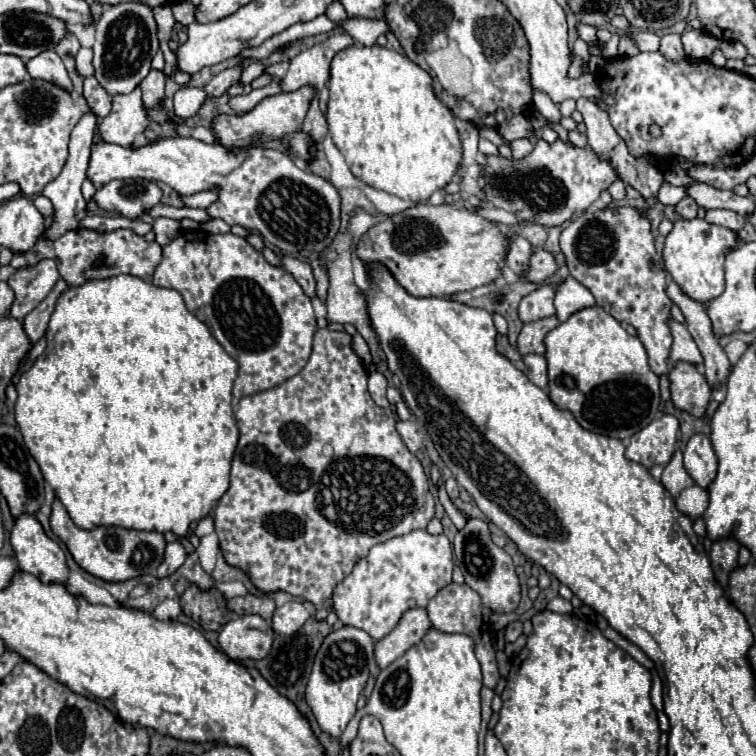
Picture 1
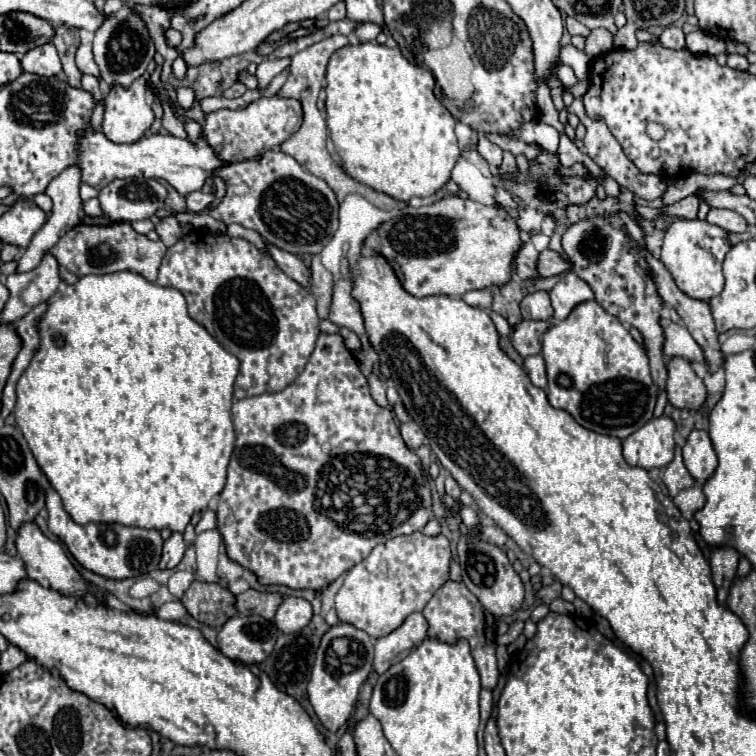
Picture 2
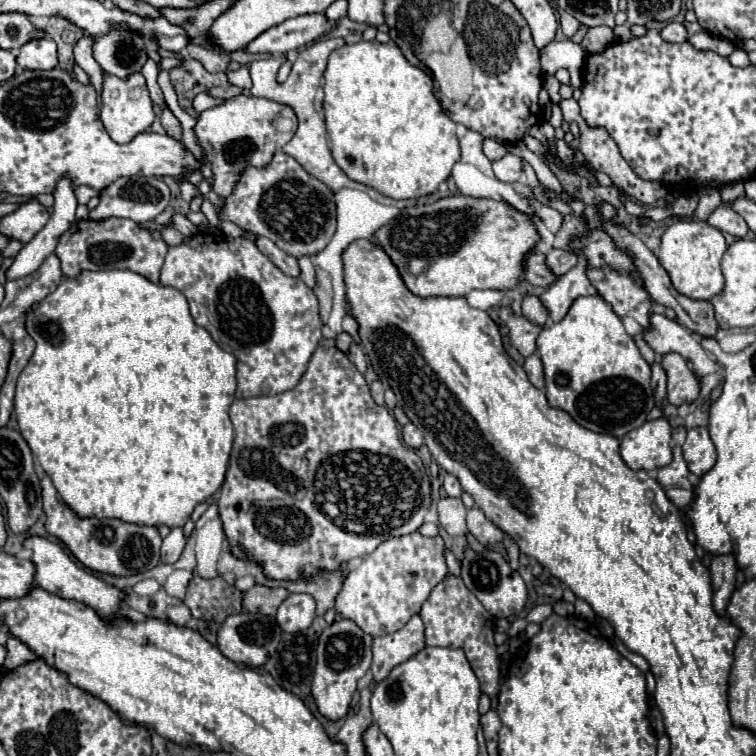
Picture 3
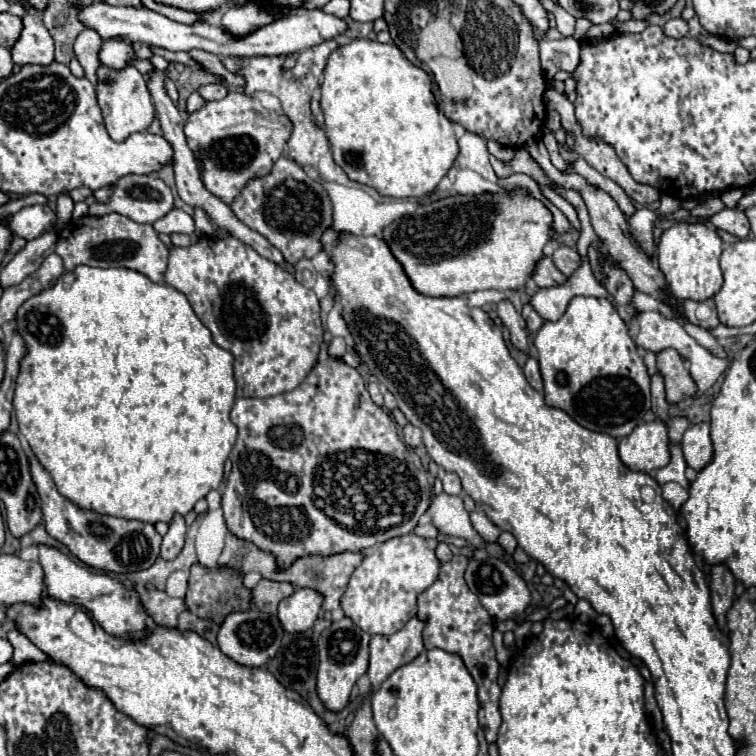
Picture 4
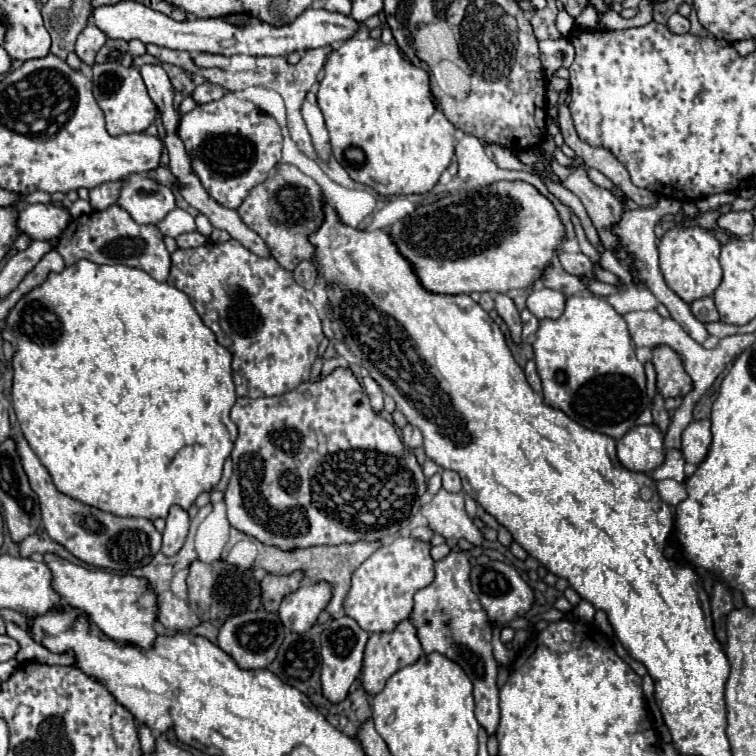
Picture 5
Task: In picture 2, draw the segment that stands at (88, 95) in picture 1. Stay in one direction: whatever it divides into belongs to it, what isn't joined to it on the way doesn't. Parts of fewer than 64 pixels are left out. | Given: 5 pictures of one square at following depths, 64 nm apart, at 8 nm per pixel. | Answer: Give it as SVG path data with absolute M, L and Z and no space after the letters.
M84 74L84 76L82 76L82 88L94 96L96 104L102 104L102 106L104 106L106 94L100 90L100 84L98 84L98 80L96 80L94 76L86 76L86 74Z

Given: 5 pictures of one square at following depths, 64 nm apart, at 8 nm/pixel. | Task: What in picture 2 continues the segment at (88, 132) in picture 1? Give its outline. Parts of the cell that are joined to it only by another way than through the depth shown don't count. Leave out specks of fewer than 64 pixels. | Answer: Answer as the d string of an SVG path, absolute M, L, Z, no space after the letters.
M72 164L68 166L62 174L58 174L46 188L46 194L52 198L54 202L54 208L52 208L52 214L48 218L48 222L38 230L38 234L32 238L30 246L24 250L24 256L18 260L18 272L28 272L32 268L36 268L36 264L40 264L42 256L48 252L48 248L52 248L60 236L68 230L72 230L74 226L80 224L80 218L78 218L78 212L82 210L82 198L80 198L80 166L78 164Z

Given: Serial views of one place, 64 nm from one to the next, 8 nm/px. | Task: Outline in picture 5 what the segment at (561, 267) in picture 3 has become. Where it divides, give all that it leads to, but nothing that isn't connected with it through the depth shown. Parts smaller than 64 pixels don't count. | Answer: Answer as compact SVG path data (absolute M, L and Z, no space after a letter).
M560 250L558 252L558 262L572 276L588 276L588 278L594 278L594 274L592 274L592 262L582 252L572 254L572 252L562 252Z

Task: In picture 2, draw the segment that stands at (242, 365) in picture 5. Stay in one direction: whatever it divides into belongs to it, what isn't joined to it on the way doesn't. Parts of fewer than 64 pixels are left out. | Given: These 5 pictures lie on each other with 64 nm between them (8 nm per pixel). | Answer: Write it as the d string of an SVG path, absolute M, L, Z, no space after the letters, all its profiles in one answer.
M198 230L188 232L166 250L156 284L180 290L188 302L190 316L206 326L230 354L236 354L236 358L240 360L240 372L234 384L236 400L264 392L278 392L280 388L288 386L304 370L314 350L316 336L320 334L320 318L316 314L314 296L296 280L280 272L272 258L264 256L254 244L244 238L232 238L228 234L214 236Z

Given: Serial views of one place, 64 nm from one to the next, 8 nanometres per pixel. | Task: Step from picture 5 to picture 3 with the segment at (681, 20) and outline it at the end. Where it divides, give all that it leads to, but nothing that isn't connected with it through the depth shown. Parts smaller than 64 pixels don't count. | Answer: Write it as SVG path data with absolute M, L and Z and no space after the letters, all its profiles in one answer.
M668 22L666 28L660 32L660 36L662 36L666 42L672 42L672 44L682 44L682 42L686 42L686 38L688 38L684 24L678 24L678 22Z

